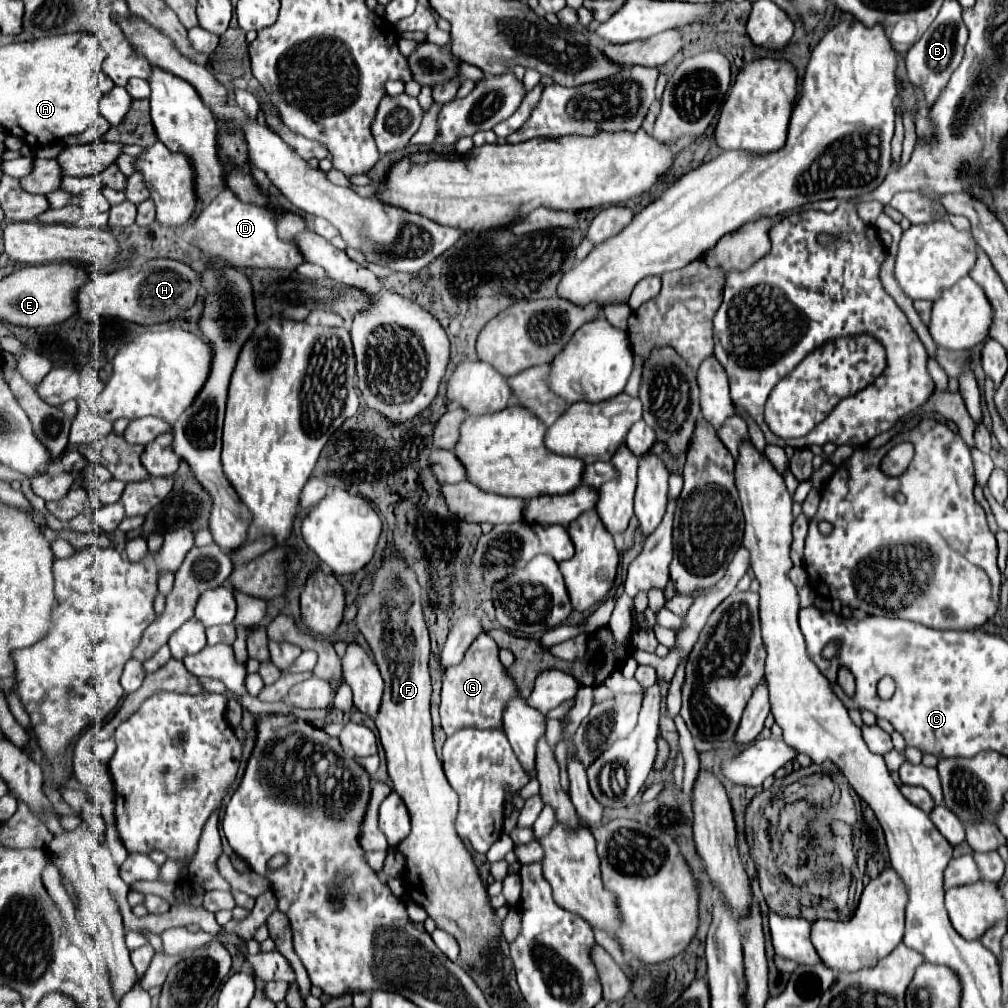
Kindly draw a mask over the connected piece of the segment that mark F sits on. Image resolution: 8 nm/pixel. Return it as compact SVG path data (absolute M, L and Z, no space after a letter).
M391 546L385 558L375 566L371 576L371 590L357 598L357 614L353 624L365 636L373 658L379 666L379 672L385 680L385 694L381 702L381 710L375 718L379 738L387 758L387 772L393 782L393 790L403 798L409 816L411 816L411 834L397 846L397 850L405 858L405 888L417 904L421 904L427 916L437 924L437 928L449 932L457 938L461 946L461 960L471 966L481 958L481 950L485 950L485 942L489 946L497 946L497 938L501 936L501 924L495 916L495 910L489 904L487 890L479 878L479 872L473 864L471 854L463 846L461 838L455 832L455 816L457 816L457 794L449 786L443 766L435 756L433 734L431 734L431 714L429 714L429 698L431 698L431 676L429 676L429 632L423 618L423 602L421 602L421 586L417 582L411 566L399 556L397 548Z

